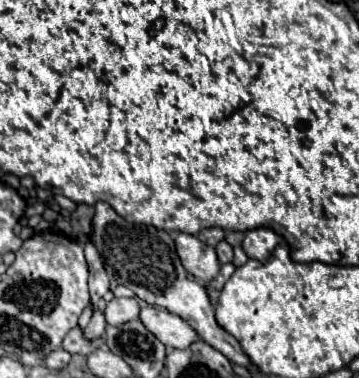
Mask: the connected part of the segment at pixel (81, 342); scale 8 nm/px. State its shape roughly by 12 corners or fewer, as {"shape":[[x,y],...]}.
{"shape":[[80,326],[66,334],[62,348],[70,354],[92,354],[104,338],[88,340]]}

